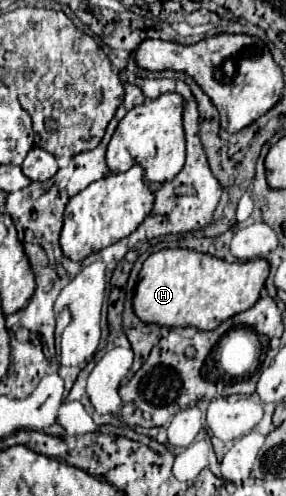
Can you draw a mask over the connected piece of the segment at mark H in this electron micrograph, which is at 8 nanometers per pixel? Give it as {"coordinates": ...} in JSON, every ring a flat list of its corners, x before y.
{"coordinates":[[162,249,144,261,132,309,144,323,212,331,222,321,250,309,258,301,268,271,270,267,264,259,228,263,190,249]]}

